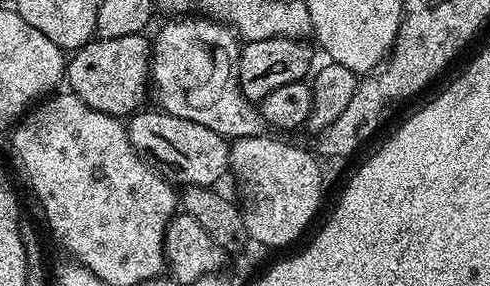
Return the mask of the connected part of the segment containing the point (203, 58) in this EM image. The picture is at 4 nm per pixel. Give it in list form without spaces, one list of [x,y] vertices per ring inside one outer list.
[[[173,17],[161,27],[161,32],[157,35],[157,40],[154,38],[151,43],[151,95],[157,98],[156,106],[160,108],[166,115],[171,117],[179,117],[183,121],[194,122],[195,125],[203,125],[207,129],[211,129],[215,133],[219,133],[227,140],[239,138],[255,137],[256,135],[265,135],[267,124],[260,110],[250,100],[246,99],[241,94],[241,86],[239,85],[239,61],[241,60],[242,44],[239,42],[238,36],[233,28],[226,27],[224,23],[216,23],[213,19],[204,17]]]

